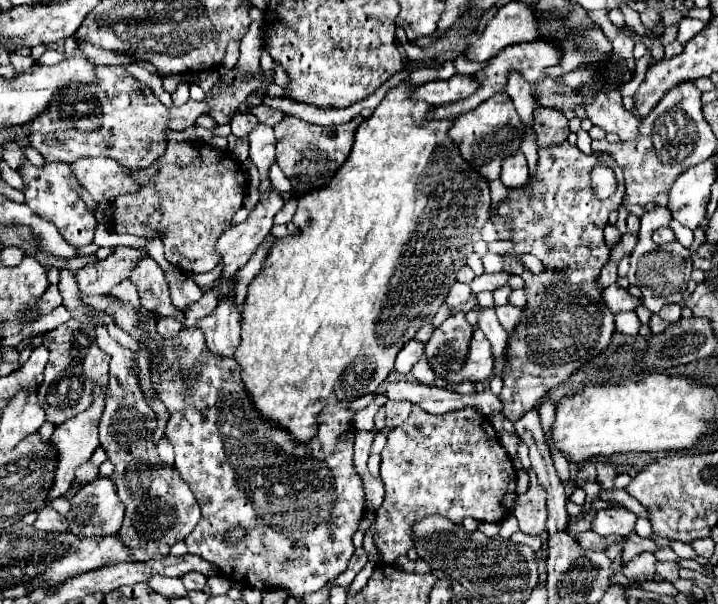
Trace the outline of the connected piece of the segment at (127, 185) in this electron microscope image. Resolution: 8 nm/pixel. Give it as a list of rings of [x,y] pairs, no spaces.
[[[82,158],[72,164],[72,170],[98,204],[112,202],[124,192],[140,192],[140,184],[128,178],[128,172],[110,158]]]

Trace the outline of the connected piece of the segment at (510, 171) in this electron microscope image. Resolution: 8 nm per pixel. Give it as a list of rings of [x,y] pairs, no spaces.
[[[516,152],[516,156],[508,156],[508,160],[504,160],[500,180],[506,188],[520,188],[528,182],[528,166],[522,152]]]

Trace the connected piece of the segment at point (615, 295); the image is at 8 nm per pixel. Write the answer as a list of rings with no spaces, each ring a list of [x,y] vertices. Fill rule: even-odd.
[[[608,286],[604,290],[604,302],[608,304],[608,308],[616,314],[616,312],[634,312],[640,306],[640,300],[630,296],[628,290],[620,288],[620,286]]]

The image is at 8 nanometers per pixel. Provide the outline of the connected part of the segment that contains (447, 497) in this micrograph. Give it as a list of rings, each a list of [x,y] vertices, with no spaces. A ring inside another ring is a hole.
[[[412,406],[408,420],[388,434],[388,442],[382,450],[380,478],[386,486],[386,496],[374,522],[374,546],[384,564],[394,564],[398,556],[404,556],[412,548],[412,524],[416,520],[440,514],[456,524],[466,516],[472,516],[478,522],[500,522],[510,514],[516,500],[514,464],[502,448],[492,422],[474,408],[434,416],[420,406]]]

